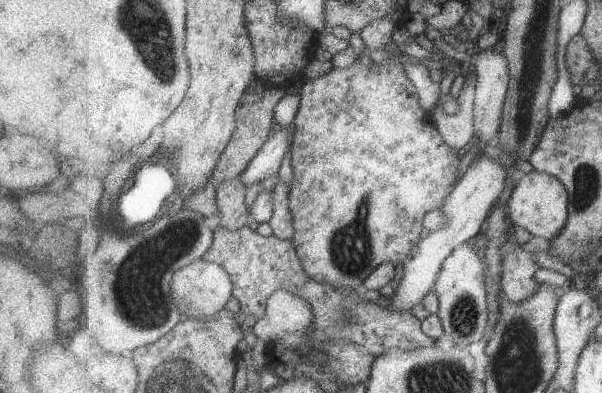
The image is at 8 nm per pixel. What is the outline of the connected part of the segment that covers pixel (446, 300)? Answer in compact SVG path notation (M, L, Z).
M464 243L457 247L443 264L441 274L435 282L434 291L439 296L440 315L444 330L453 338L454 344L466 348L468 344L486 337L489 325L489 288L487 286L486 264L480 256Z

